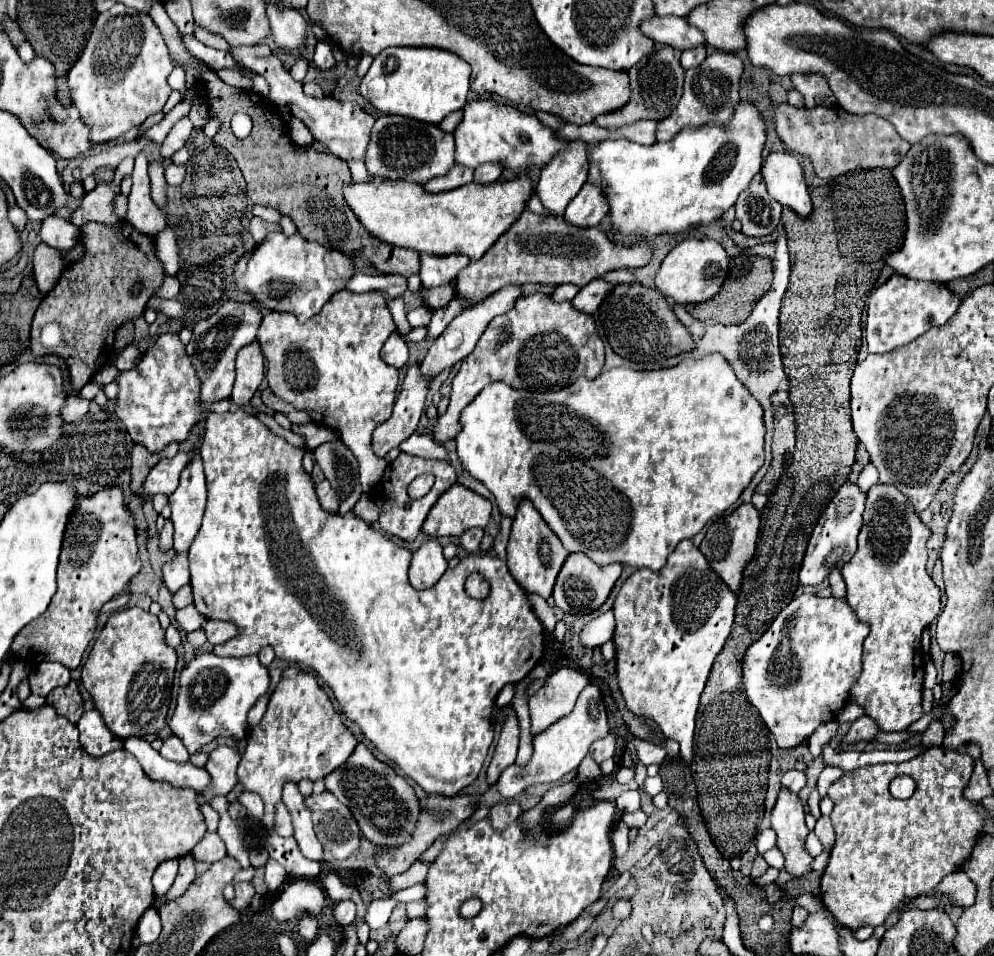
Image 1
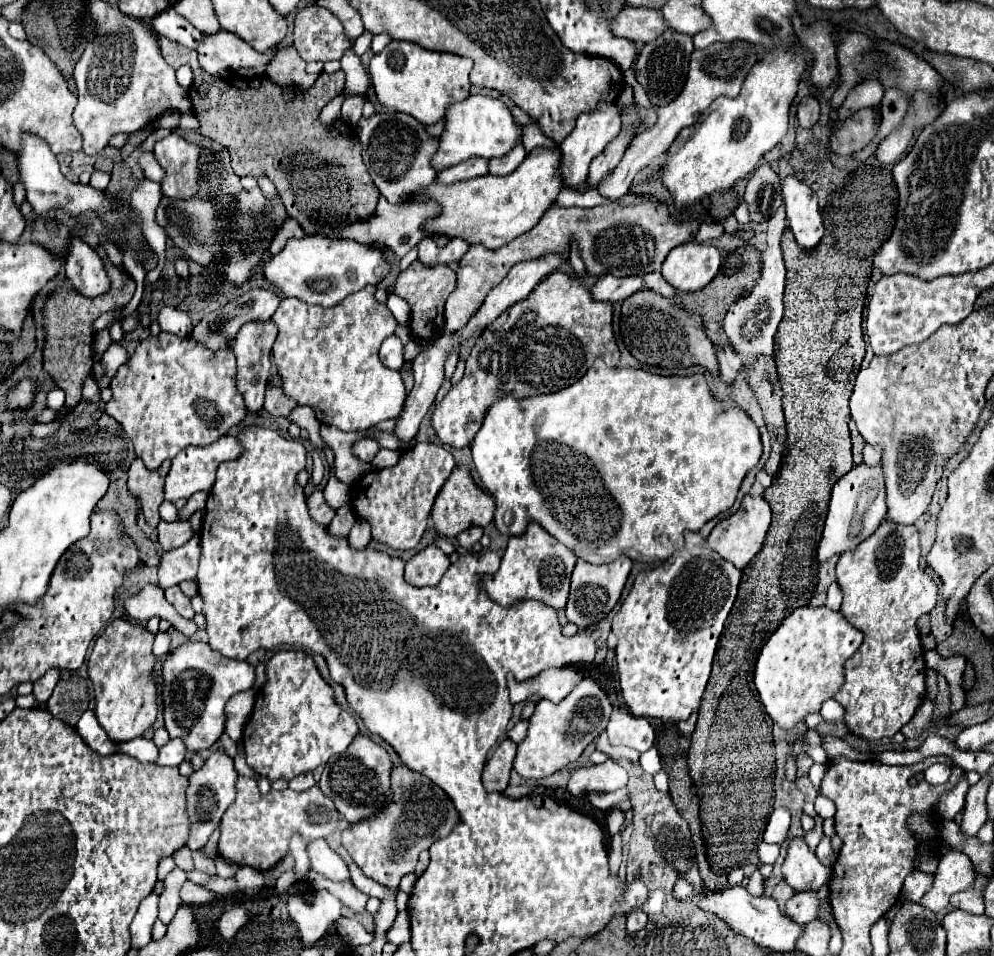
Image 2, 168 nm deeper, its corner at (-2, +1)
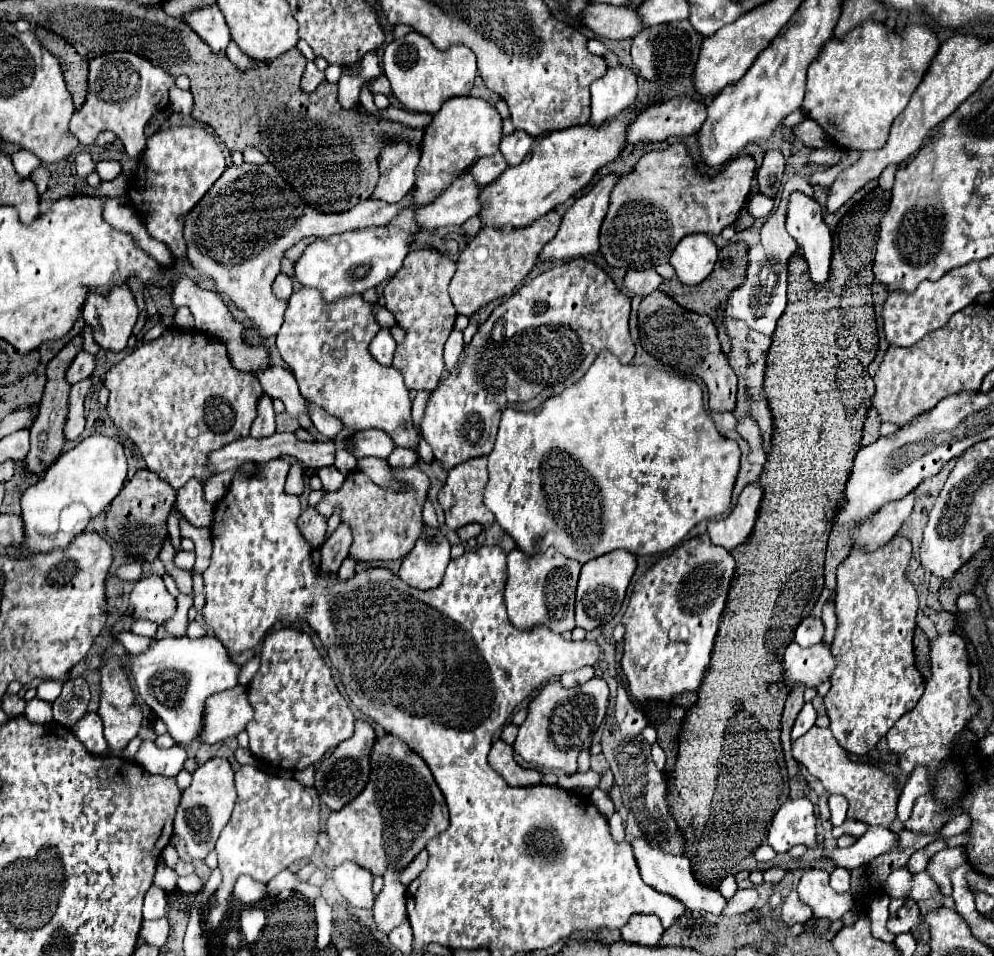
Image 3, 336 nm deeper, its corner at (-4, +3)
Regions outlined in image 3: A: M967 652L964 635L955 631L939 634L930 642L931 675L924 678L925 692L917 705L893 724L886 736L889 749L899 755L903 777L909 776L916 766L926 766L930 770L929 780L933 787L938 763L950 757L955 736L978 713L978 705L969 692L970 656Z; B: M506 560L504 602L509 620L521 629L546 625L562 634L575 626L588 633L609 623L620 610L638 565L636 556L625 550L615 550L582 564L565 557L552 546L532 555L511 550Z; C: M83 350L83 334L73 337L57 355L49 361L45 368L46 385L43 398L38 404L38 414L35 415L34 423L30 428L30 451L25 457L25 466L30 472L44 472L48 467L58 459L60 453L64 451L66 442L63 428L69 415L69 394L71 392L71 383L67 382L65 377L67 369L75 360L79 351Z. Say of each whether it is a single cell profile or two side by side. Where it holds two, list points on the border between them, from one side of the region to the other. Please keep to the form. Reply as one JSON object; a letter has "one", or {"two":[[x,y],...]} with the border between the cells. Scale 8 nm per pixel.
{"A":"one","B":{"two":[[582,564],[575,588],[573,608],[573,619],[576,625]]},"C":"one"}

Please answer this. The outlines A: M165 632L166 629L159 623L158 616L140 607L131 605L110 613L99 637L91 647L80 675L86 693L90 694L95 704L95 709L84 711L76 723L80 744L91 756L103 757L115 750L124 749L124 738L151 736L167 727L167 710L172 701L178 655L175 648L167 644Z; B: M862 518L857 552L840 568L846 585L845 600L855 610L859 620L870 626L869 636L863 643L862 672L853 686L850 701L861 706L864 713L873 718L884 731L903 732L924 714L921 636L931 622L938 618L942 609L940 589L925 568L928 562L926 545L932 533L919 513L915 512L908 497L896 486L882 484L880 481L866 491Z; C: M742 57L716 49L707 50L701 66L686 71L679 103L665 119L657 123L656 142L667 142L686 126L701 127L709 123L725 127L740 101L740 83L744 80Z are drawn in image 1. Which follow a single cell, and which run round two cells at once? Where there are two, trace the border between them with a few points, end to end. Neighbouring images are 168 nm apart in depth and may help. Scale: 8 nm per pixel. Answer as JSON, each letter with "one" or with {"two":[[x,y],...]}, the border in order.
{"A":{"two":[[95,709],[100,714],[104,723],[122,739]]},"B":"one","C":"one"}

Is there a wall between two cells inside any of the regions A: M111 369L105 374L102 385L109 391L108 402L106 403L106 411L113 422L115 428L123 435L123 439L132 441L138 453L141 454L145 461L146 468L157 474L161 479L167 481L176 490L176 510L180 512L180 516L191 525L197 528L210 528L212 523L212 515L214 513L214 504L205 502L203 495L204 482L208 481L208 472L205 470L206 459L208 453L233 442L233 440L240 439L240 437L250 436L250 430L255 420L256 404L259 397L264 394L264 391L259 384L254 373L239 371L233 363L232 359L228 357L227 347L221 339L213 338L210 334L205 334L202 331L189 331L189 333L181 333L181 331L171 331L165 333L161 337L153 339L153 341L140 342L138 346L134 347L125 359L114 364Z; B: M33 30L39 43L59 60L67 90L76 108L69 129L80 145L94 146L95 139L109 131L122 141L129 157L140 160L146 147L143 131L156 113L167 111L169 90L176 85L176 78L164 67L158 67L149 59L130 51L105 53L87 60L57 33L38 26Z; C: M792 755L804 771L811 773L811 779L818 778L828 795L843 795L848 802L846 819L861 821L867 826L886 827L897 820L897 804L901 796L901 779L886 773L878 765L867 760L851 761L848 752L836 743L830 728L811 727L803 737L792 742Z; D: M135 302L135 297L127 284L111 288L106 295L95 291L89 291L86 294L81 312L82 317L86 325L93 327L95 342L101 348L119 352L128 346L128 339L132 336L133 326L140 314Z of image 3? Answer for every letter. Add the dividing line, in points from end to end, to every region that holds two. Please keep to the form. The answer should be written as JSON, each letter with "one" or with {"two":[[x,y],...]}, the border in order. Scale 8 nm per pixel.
{"A":{"two":[[203,482],[193,476],[176,490]]},"B":{"two":[[88,60],[87,90],[81,105],[76,108]]},"C":"one","D":"one"}

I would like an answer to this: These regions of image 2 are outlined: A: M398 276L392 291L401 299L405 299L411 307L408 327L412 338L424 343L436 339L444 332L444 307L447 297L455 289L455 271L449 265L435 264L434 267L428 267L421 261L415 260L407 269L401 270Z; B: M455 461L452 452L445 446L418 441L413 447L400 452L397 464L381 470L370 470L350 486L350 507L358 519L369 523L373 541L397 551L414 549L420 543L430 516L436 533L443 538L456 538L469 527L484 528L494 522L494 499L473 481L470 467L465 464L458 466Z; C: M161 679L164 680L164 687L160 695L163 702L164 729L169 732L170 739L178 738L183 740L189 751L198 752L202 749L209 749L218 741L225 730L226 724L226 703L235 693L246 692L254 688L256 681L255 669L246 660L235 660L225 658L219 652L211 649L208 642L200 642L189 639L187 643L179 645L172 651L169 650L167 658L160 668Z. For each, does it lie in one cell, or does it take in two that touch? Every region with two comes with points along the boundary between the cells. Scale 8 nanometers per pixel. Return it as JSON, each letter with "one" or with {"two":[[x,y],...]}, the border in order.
{"A":"one","B":{"two":[[455,463],[434,499],[431,515]]},"C":"one"}

